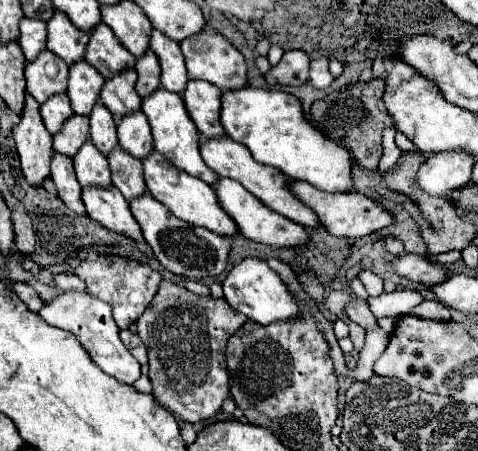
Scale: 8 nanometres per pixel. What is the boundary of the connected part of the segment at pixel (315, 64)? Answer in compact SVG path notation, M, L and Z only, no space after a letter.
M325 57L311 61L311 77L309 77L309 81L313 83L313 87L325 89L325 87L329 87L329 85L333 83L333 79L335 79L335 77L331 75L331 71L329 71L329 61L327 61Z

